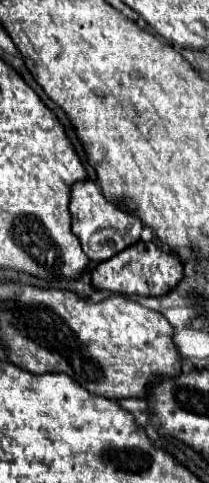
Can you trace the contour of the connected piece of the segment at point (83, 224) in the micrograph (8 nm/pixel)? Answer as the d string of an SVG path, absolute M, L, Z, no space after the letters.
M90 178L72 184L68 210L72 214L72 232L78 236L84 254L92 262L106 262L108 258L122 252L126 246L132 246L132 242L140 240L140 218L110 204Z

